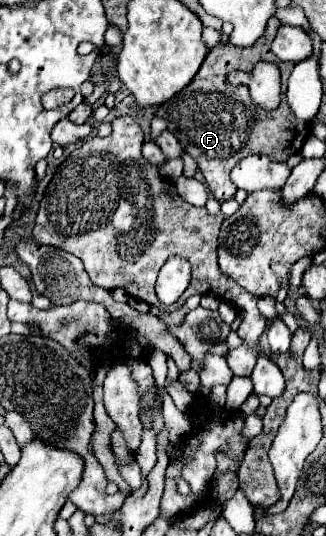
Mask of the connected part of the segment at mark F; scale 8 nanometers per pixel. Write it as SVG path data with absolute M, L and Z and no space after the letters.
M276 17L268 19L268 39L260 37L254 47L242 49L230 43L226 45L220 43L214 49L210 49L196 77L178 95L174 95L170 101L158 107L156 115L168 121L168 129L182 143L186 153L190 153L196 159L210 193L218 201L226 201L234 197L236 185L230 181L230 171L240 159L252 153L264 153L274 161L288 161L290 155L302 151L304 141L310 137L310 123L298 121L284 97L278 109L262 111L260 117L248 117L244 121L244 117L238 117L238 101L247 109L251 108L252 99L249 89L245 85L232 87L230 83L226 83L226 75L230 71L240 69L240 71L250 72L256 61L276 59L270 51L270 43L276 35L278 25L280 21Z

